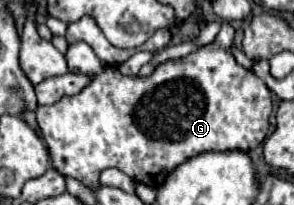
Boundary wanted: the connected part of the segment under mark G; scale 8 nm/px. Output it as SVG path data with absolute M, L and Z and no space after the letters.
M229 22L221 24L217 38L187 54L185 58L159 64L151 76L127 76L117 68L105 68L105 72L91 78L91 82L73 96L63 96L51 106L37 106L37 122L43 132L53 168L61 174L73 176L87 188L99 184L99 174L105 168L119 168L135 182L159 186L167 174L191 156L201 152L249 152L257 148L269 130L271 116L271 92L267 84L237 64L229 52L233 46L235 30Z

